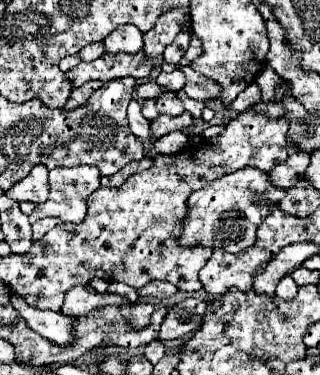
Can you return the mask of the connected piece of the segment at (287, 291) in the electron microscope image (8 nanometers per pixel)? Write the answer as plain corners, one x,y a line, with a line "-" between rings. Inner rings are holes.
287,275
285,279
281,279
281,281
279,281
279,285
277,285
277,291
275,291
275,293
277,293
279,297
283,297
283,299
291,299
291,297
295,297
295,295
297,295
297,289
299,289
299,287
297,287
297,283
293,281
293,277
291,277
291,275

